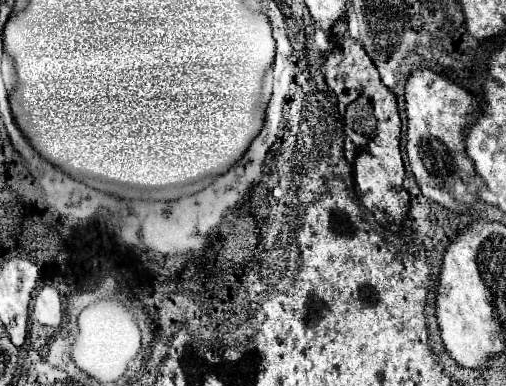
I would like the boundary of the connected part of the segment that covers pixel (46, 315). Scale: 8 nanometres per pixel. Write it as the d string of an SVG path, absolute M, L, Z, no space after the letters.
M44 285L36 299L34 299L34 307L32 307L34 319L42 325L48 327L58 327L62 321L62 301L58 291L52 285Z

